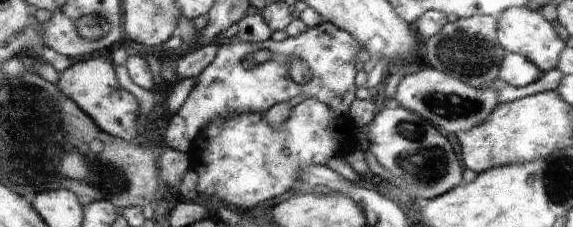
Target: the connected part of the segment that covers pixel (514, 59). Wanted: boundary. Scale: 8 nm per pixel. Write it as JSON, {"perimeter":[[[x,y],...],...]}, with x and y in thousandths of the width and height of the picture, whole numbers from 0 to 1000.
{"perimeter":[[[887,225],[874,269],[869,344],[897,383],[914,383],[934,361],[946,326],[932,273],[906,233]]]}

